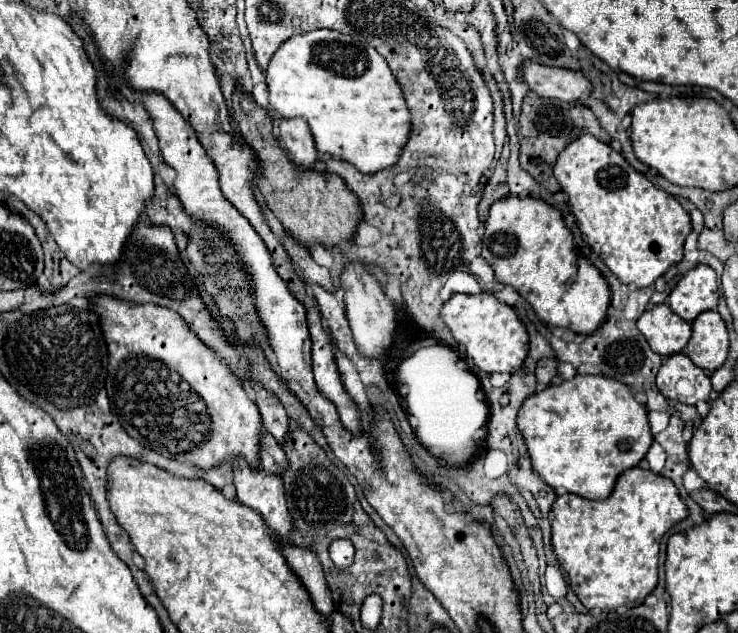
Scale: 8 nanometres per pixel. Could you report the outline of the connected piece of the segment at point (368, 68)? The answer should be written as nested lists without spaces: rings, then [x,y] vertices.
[[[313,30],[289,38],[281,44],[267,68],[269,104],[279,118],[303,116],[309,122],[315,146],[319,152],[337,154],[351,162],[361,174],[375,174],[397,162],[409,140],[411,114],[387,60],[365,44],[355,44],[353,36],[335,30]]]

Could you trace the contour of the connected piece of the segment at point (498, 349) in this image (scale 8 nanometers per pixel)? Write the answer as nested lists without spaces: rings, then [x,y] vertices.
[[[489,292],[479,294],[453,294],[449,302],[445,302],[441,316],[457,344],[465,350],[465,358],[469,364],[483,372],[517,372],[529,352],[529,334],[519,320],[517,312],[505,302],[497,300]]]

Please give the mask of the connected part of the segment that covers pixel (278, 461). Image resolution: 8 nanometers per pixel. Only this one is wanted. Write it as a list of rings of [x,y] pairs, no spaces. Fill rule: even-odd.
[[[261,430],[261,464],[267,472],[277,476],[281,476],[287,468],[287,460],[279,442],[273,442],[273,436],[265,430]]]

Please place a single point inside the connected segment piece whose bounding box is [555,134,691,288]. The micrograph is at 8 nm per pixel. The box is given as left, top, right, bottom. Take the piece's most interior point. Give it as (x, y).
(638, 229)

